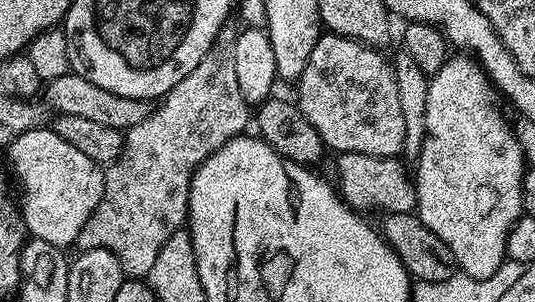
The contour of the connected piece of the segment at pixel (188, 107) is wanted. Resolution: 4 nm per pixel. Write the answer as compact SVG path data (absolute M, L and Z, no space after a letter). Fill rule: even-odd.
M230 24L223 26L204 60L200 60L200 64L196 64L196 68L192 68L192 72L188 72L188 76L184 76L176 88L168 91L148 120L125 131L122 154L105 167L102 199L100 204L96 204L92 216L88 216L88 224L84 224L77 245L82 250L104 248L112 252L112 256L120 260L120 268L127 279L142 280L152 272L152 264L156 264L156 256L160 256L164 240L187 225L190 181L199 164L208 160L208 156L215 154L223 144L239 137L245 131L242 129L246 121L249 118L251 121L251 107L244 100L236 77L236 40L239 31L232 27Z

